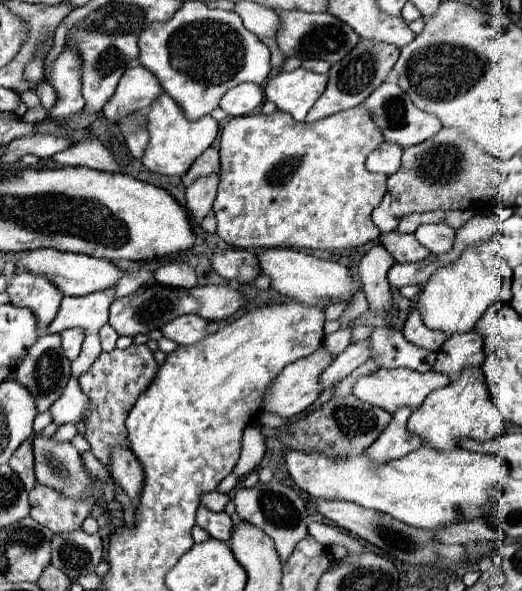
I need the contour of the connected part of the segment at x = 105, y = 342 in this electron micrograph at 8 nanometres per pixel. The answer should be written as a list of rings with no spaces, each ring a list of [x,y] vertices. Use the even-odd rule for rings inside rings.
[[[104,324],[102,328],[100,328],[100,342],[102,342],[102,350],[104,352],[110,352],[114,346],[116,346],[116,340],[118,340],[118,334],[116,334],[116,330],[110,326],[110,324]]]

